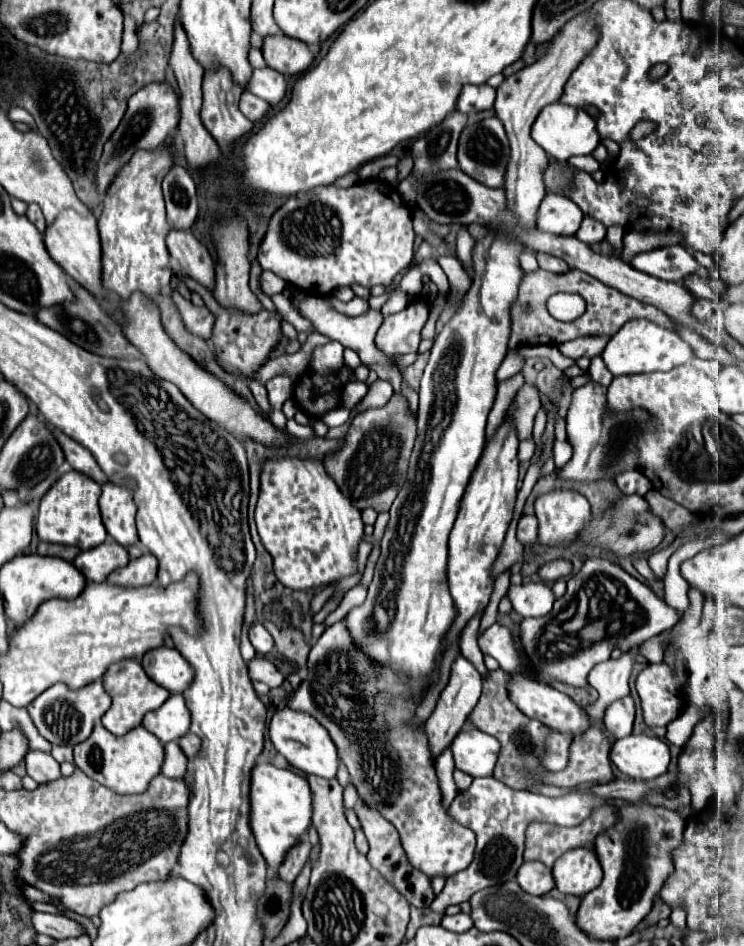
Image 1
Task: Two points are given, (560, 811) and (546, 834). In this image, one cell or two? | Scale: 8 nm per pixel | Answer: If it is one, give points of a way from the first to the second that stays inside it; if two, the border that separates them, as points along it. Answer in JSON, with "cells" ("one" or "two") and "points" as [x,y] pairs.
{"cells":"two","points":[[524,861],[523,853],[525,852],[526,830],[532,822],[551,821],[557,823],[558,826],[576,827],[589,817],[595,807],[606,804]]}

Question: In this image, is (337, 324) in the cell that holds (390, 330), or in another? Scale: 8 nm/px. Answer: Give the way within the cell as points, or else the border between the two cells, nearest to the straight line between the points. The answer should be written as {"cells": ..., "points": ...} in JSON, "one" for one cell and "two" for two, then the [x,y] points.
{"cells":"two","points":[[384,318],[382,325],[379,327],[379,330],[376,334],[375,345],[379,348],[379,351],[382,351],[385,355],[388,355],[391,359]]}

